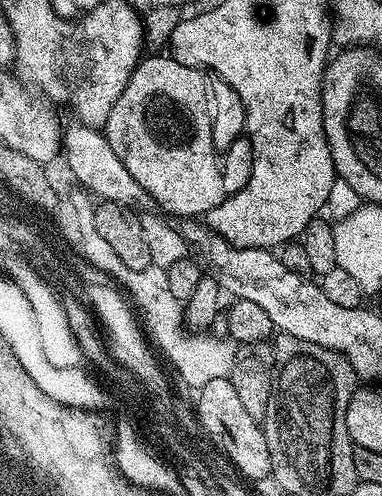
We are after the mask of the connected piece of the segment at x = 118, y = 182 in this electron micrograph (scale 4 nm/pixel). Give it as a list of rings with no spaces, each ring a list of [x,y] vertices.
[[[75,124],[65,125],[62,130],[62,159],[68,165],[68,170],[101,201],[114,202],[131,208],[149,205],[148,193],[126,172],[126,164],[114,156],[114,148],[110,148],[107,138],[95,126]]]

